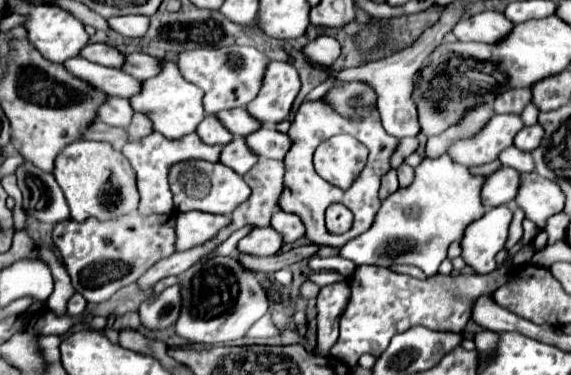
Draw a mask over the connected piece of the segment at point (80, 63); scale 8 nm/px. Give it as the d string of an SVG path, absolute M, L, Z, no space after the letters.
M81 56L65 60L63 66L67 70L71 70L71 74L75 78L87 78L87 84L91 84L91 86L97 84L97 88L101 88L101 92L107 92L109 96L129 98L141 86L141 82L137 82L135 78L129 78L125 72L121 72L117 68L99 66L99 64L89 62Z

